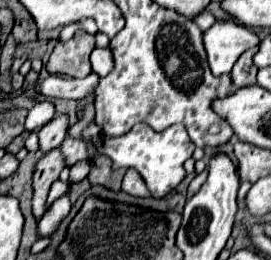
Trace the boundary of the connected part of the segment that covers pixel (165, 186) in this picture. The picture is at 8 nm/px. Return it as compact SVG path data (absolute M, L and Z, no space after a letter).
M90 123L88 129L84 131L82 139L72 139L68 135L64 139L64 143L60 145L68 167L72 167L72 163L76 163L80 159L88 159L88 149L86 149L88 141L92 141L100 153L104 153L112 159L114 169L134 167L142 175L142 179L146 181L146 185L154 197L164 197L170 189L174 189L186 177L186 171L182 165L188 157L192 157L194 149L196 149L196 145L190 141L190 137L188 137L186 129L182 129L182 125L172 125L164 131L154 131L150 125L142 123L142 125L134 125L134 129L130 129L122 137L106 137L96 127L96 123Z

